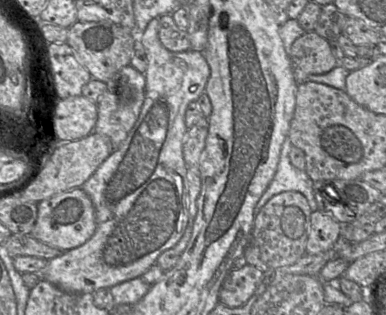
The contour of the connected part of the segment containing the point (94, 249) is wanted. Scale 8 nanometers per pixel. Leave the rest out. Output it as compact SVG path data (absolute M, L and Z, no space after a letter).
M153 18L140 37L139 45L143 48L147 57L147 70L145 72L145 99L139 117L126 139L105 159L91 177L80 187L90 197L95 210L96 230L93 236L79 247L62 252L59 256L47 260L47 265L41 273L41 279L45 279L61 290L68 293L93 293L102 288L111 288L116 284L140 277L153 264L159 255L174 247L185 232L189 220L188 211L188 181L186 178L187 166L183 158L183 141L187 132L185 125L185 113L192 101L197 101L201 94L205 93L205 87L210 77L210 68L202 52L188 50L184 52L171 52L167 50L159 40L159 18Z

